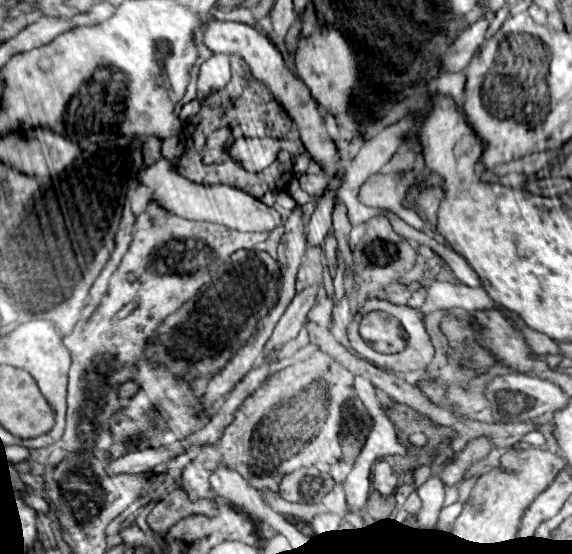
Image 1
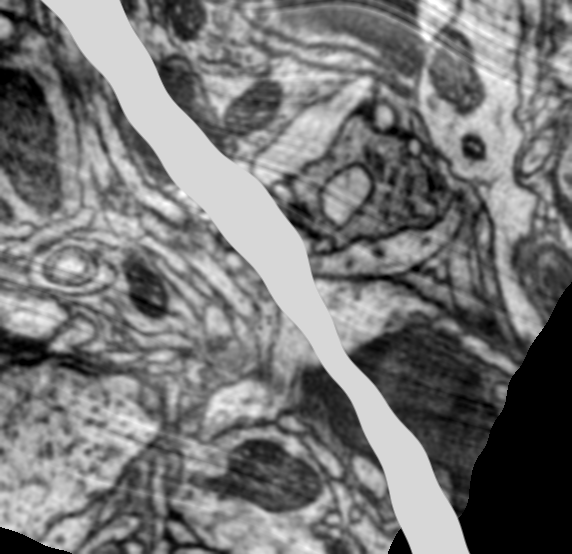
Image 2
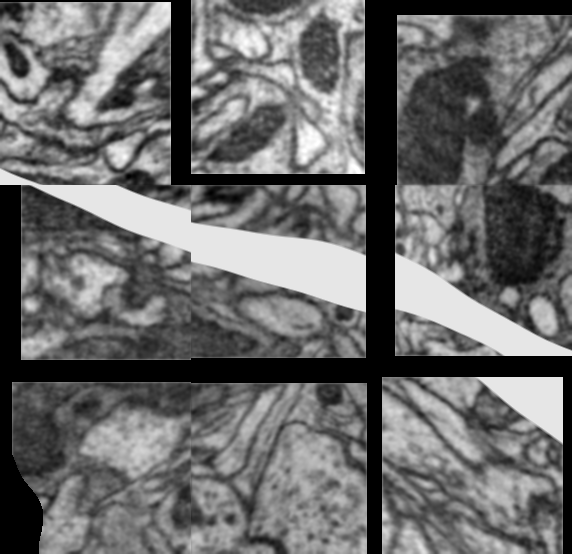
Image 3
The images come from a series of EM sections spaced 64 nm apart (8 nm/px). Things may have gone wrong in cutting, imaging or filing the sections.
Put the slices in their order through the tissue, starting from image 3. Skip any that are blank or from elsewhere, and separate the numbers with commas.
3, 1, 2

